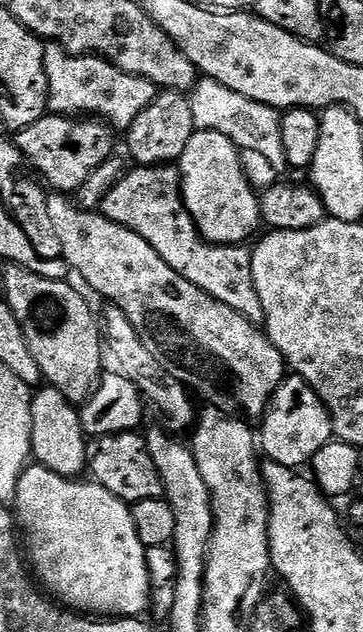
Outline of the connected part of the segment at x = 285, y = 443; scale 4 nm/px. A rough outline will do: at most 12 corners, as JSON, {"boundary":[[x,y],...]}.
{"boundary":[[300,376],[279,383],[262,455],[296,470],[331,443],[335,422]]}

